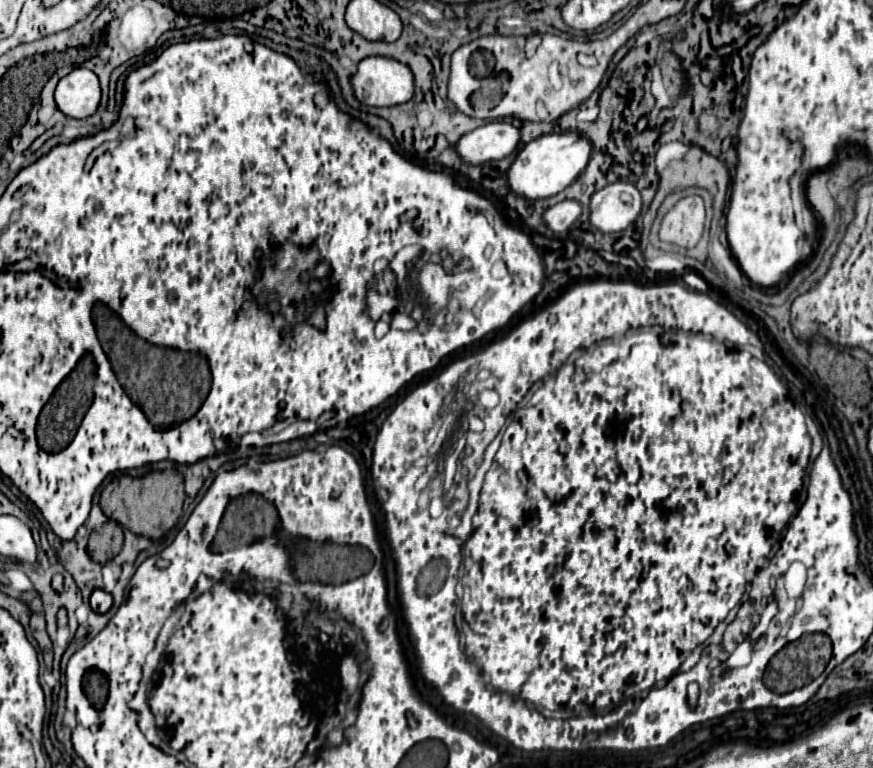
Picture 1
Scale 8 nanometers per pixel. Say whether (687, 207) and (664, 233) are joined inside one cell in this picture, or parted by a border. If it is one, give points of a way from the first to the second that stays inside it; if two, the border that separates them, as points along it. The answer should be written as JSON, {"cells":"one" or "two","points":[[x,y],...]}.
{"cells":"one","points":[[677,214],[670,234]]}

